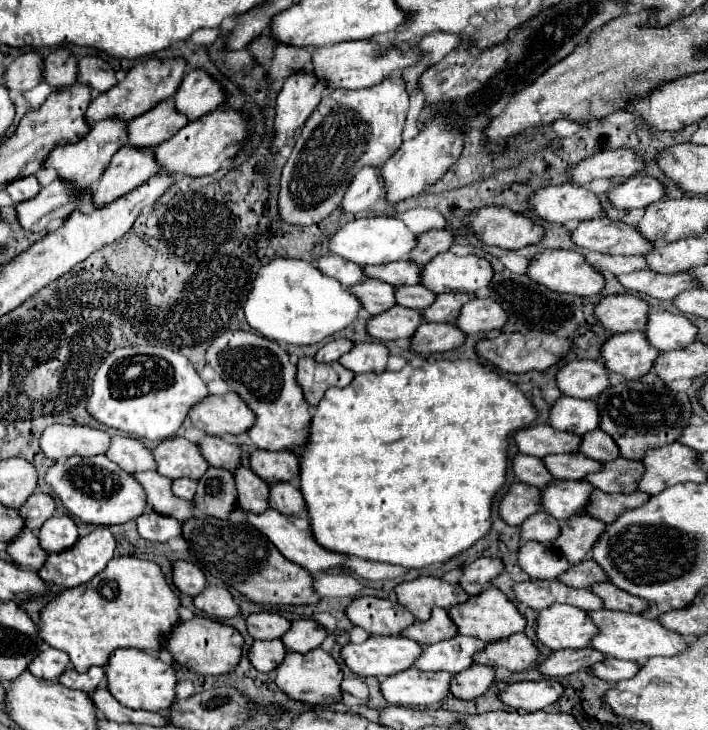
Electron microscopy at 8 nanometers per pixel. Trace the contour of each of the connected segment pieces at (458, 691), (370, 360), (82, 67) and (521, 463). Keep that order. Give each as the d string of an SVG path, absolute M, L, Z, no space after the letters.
M473 665L473 667L461 671L461 673L457 673L457 675L453 677L451 693L453 693L457 699L471 701L471 699L481 697L481 695L491 687L493 681L495 681L495 669L493 669L493 667Z
M359 343L353 351L345 353L339 363L353 373L381 373L387 367L389 349L383 343Z
M85 55L79 59L77 81L99 93L105 93L107 89L111 89L117 83L115 71L111 69L111 65L95 55Z
M519 453L513 459L513 471L515 471L515 475L517 475L519 481L523 481L527 485L541 487L541 489L555 481L555 477L547 471L547 467L543 465L543 461L539 457L533 457L533 455Z

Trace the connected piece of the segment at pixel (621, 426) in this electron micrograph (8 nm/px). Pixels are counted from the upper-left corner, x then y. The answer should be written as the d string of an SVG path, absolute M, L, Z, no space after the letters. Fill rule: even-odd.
M625 381L611 385L599 399L601 429L605 429L619 445L621 457L641 461L649 449L663 447L681 437L691 421L691 401L685 393L675 393L667 387L645 385L641 381Z

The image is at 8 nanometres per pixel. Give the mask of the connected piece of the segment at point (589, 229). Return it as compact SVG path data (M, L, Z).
M609 217L583 221L573 231L571 239L583 249L609 255L647 255L653 251L653 243L645 239L635 225L613 221Z

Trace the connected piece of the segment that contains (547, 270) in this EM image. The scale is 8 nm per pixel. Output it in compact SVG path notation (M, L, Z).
M543 251L533 257L527 275L551 291L573 295L595 295L605 287L605 277L577 251Z

